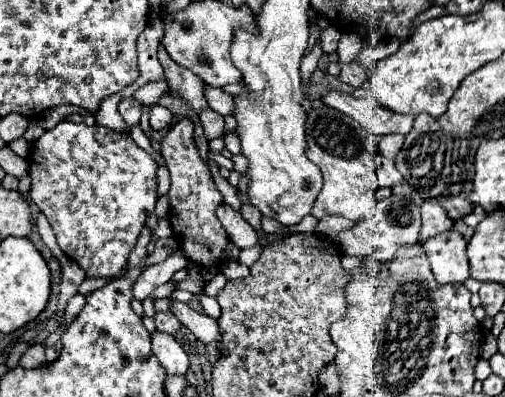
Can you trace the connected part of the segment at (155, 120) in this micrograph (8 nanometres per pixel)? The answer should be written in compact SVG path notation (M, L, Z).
M159 104L153 106L149 116L151 116L151 128L153 130L163 130L163 128L169 128L173 124L173 114Z

